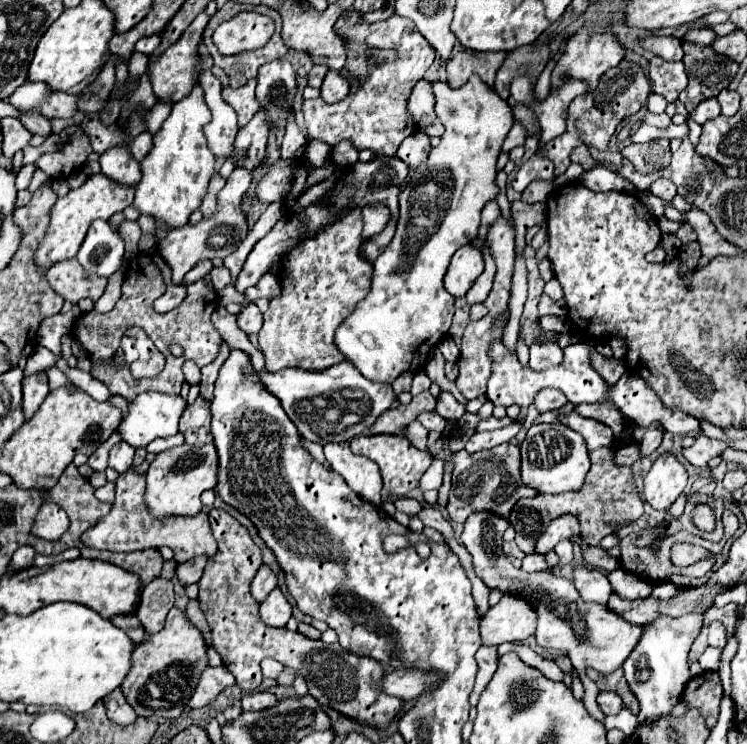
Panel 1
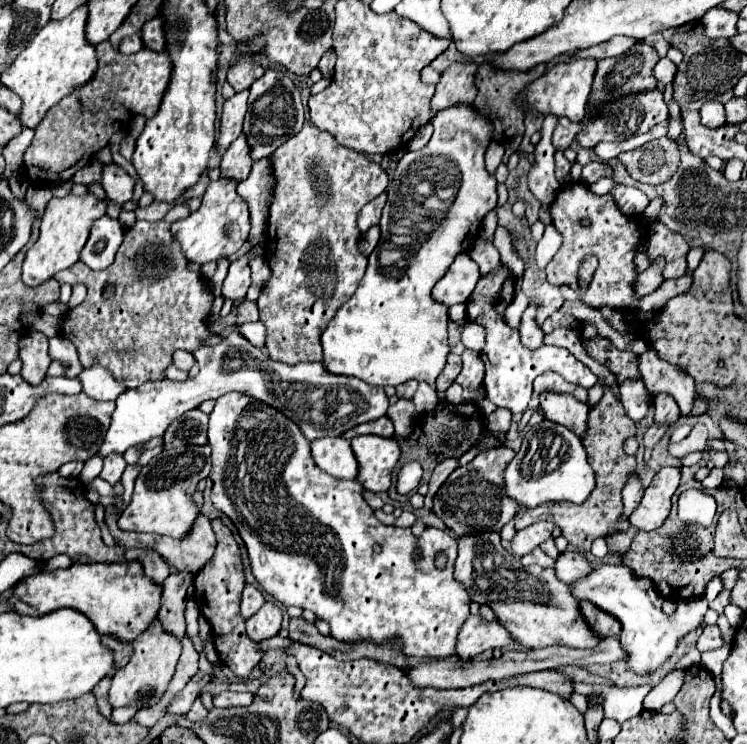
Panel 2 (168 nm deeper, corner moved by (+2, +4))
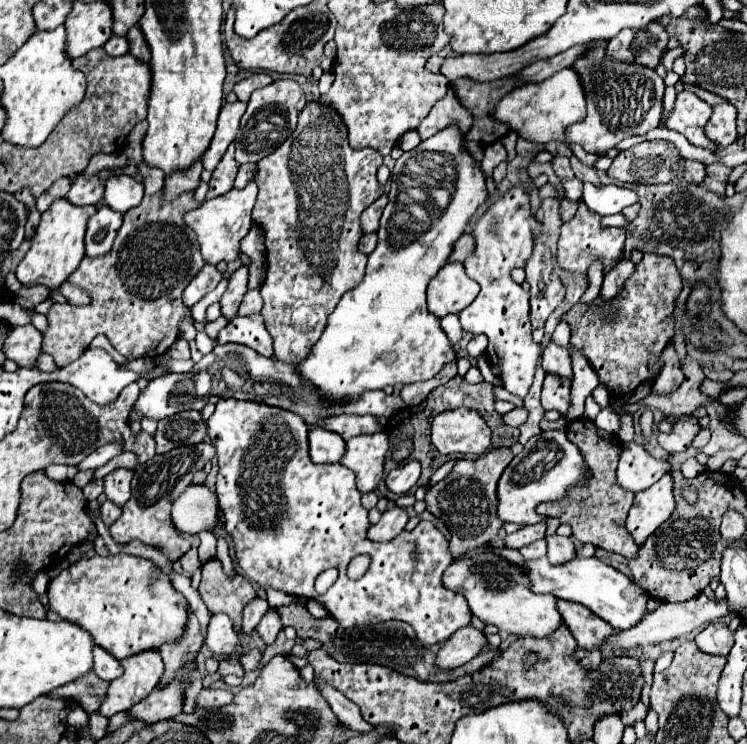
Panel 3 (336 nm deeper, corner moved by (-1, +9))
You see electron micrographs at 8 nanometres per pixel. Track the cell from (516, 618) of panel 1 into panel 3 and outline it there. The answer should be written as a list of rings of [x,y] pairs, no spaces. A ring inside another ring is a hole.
[[[467,625],[463,629],[459,629],[457,633],[453,633],[443,643],[443,647],[437,653],[435,665],[439,665],[439,669],[461,667],[467,661],[471,661],[475,655],[479,655],[485,643],[487,643],[485,635],[481,631],[477,631],[473,625]]]

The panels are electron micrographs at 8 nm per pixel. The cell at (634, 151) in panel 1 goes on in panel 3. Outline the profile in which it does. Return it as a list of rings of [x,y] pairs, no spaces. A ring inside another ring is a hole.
[[[645,141],[627,151],[621,151],[607,169],[607,175],[621,183],[675,183],[685,179],[687,183],[699,185],[705,179],[705,165],[683,159],[679,149],[669,141]]]

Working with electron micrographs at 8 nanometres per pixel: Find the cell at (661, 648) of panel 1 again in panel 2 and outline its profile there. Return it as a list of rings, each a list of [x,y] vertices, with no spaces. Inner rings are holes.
[[[602,564],[600,568],[594,568],[594,572],[588,578],[578,580],[572,586],[572,594],[578,600],[590,600],[604,612],[616,616],[622,624],[622,634],[620,634],[620,644],[624,646],[626,664],[630,670],[634,670],[638,676],[652,674],[658,670],[670,656],[674,654],[676,646],[680,640],[696,630],[704,614],[708,610],[708,600],[706,598],[690,598],[688,602],[678,602],[678,608],[674,614],[664,614],[662,610],[662,596],[654,588],[654,582],[650,578],[640,578],[632,574],[624,564]]]

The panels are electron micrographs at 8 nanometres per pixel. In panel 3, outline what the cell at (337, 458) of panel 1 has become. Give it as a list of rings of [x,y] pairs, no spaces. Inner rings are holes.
[[[321,427],[309,431],[309,457],[313,463],[337,463],[343,451],[345,441],[339,435]]]

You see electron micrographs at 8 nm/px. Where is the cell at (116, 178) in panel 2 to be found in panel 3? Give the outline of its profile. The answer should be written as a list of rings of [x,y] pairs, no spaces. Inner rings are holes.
[[[129,175],[111,177],[105,183],[105,201],[113,211],[125,213],[133,207],[137,207],[143,199],[143,183]]]

